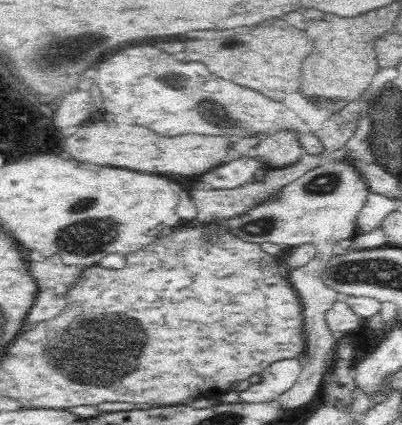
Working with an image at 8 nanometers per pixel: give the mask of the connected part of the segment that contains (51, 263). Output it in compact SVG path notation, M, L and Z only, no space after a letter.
M58 257L28 265L28 273L35 282L37 292L51 291L56 297L66 295L78 279L80 271L80 268L66 267Z

